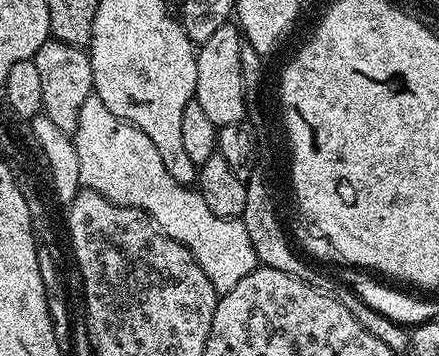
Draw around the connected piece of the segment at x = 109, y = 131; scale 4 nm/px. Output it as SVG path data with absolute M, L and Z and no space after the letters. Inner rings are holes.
M96 94L89 96L87 102L83 102L79 110L77 128L71 133L71 137L79 158L81 184L95 189L100 196L107 197L111 202L143 210L163 234L175 238L175 242L191 250L191 254L199 262L199 266L203 266L203 272L207 274L218 294L229 292L231 286L239 282L239 278L247 278L247 274L251 274L259 266L255 246L252 245L243 220L219 218L214 214L207 202L203 202L196 187L180 184L167 172L163 158L159 158L159 150L155 150L155 142L151 142L151 138L147 138L147 134L143 134L143 130L133 124L118 120Z

